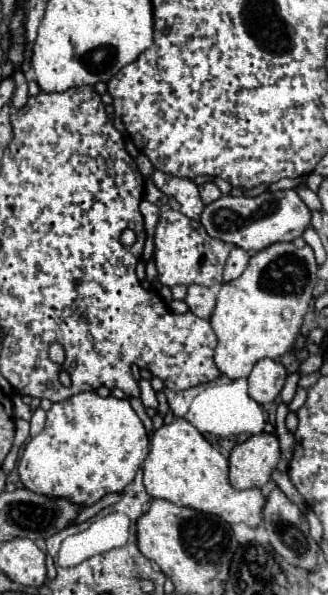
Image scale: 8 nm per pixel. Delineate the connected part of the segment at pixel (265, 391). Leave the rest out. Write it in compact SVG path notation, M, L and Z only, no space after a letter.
M262 359L254 365L252 373L248 375L248 393L260 405L272 403L280 395L286 377L288 371L282 363L276 363L272 359Z

